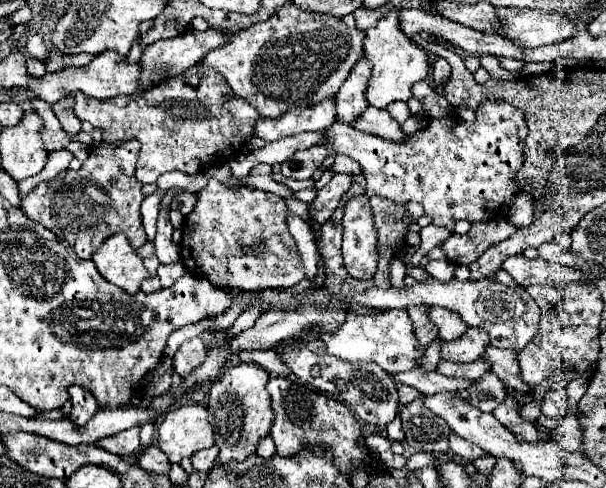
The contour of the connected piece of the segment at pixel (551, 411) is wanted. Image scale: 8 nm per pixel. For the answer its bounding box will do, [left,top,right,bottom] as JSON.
[541,387,567,417]

